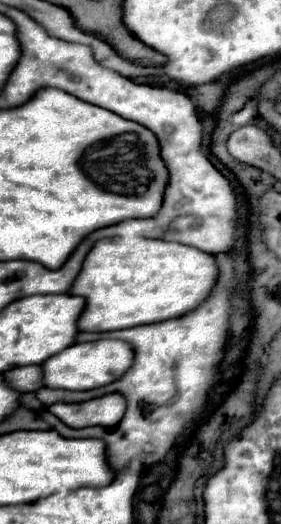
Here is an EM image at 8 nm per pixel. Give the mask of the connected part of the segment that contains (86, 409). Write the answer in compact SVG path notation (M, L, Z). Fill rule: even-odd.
M110 393L84 403L54 403L48 407L68 427L114 427L126 413L126 399L120 393Z

